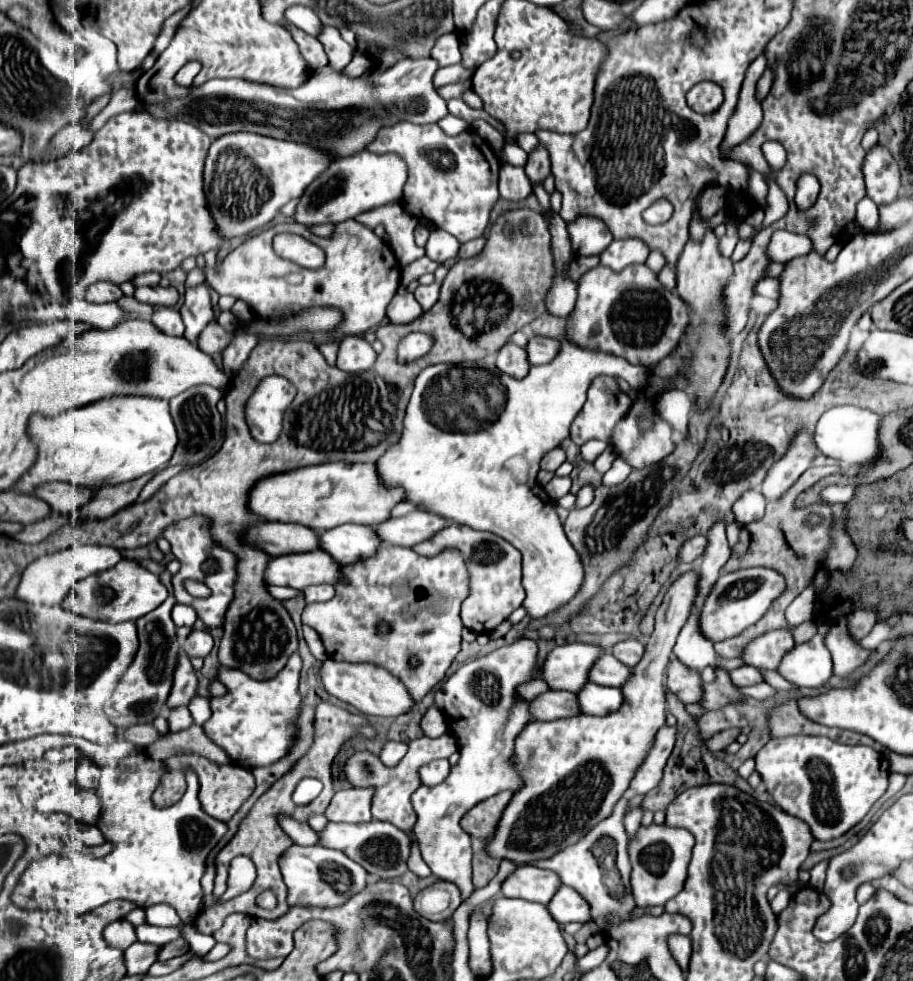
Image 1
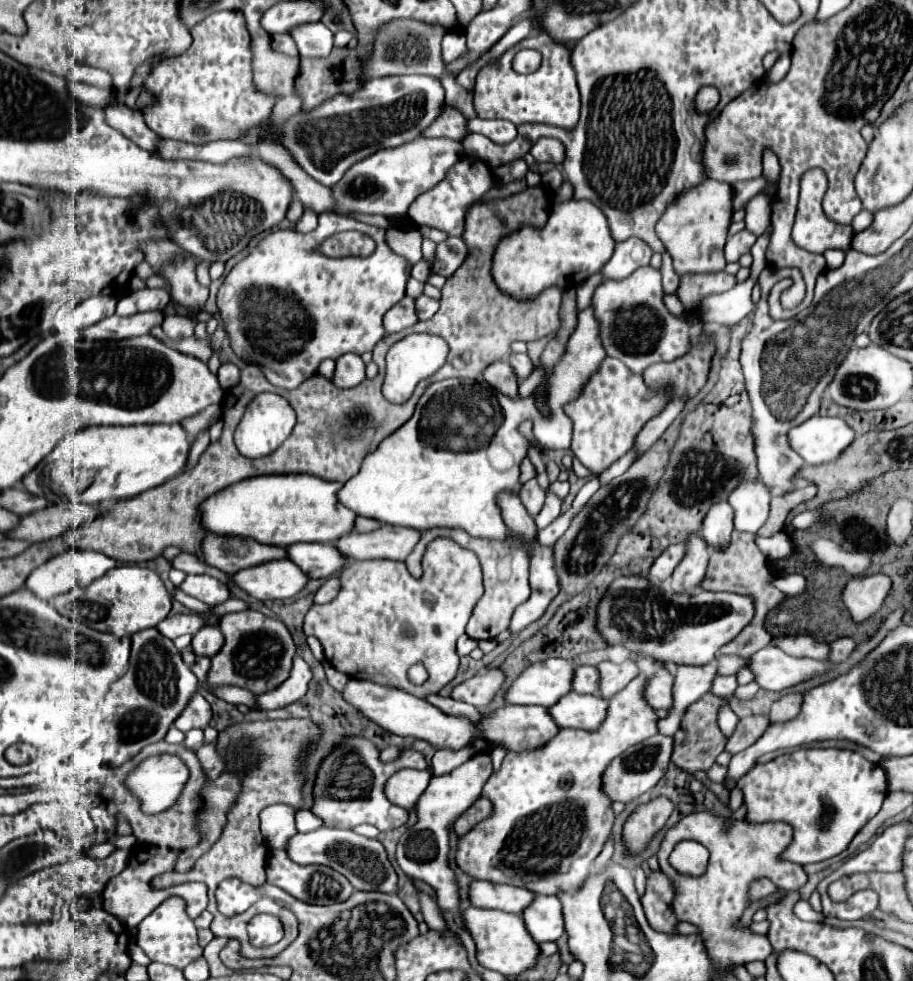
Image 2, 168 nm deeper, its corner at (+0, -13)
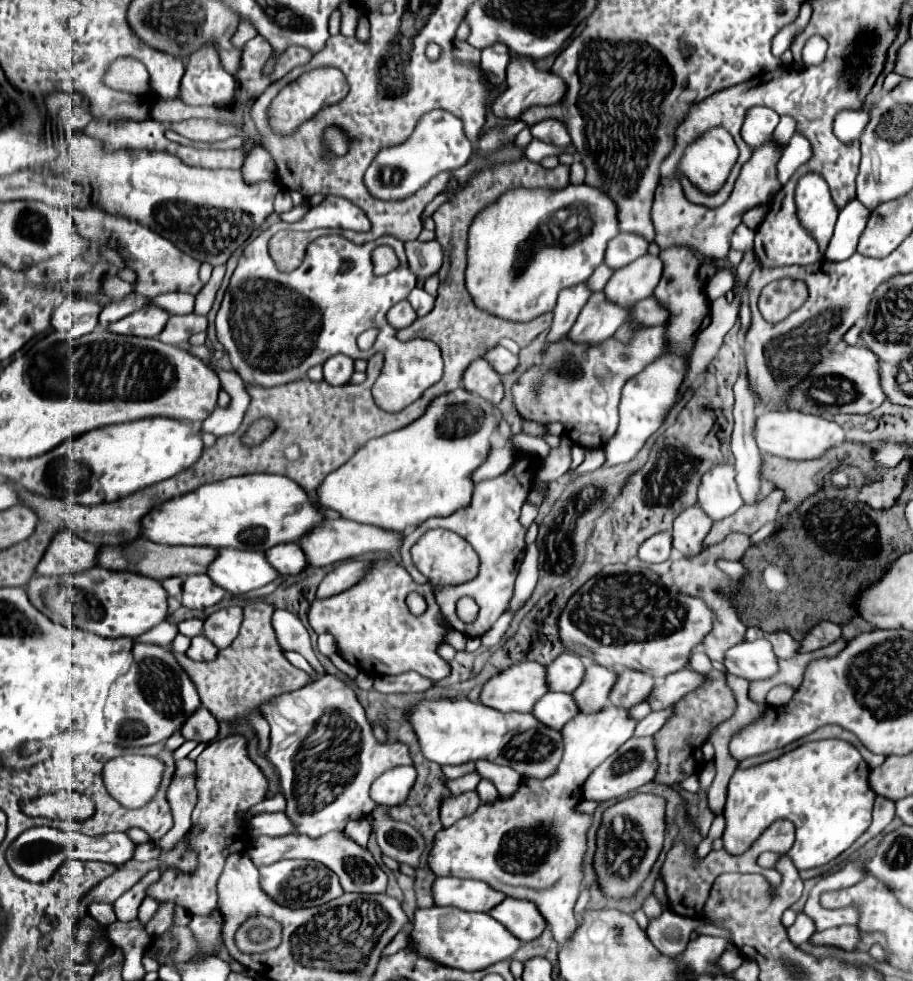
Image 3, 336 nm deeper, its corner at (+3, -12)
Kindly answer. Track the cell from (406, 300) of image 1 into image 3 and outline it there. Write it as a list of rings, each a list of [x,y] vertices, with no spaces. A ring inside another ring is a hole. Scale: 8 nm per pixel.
[[[407,300],[395,304],[395,306],[387,312],[387,322],[389,322],[395,330],[413,324],[415,318],[417,318],[417,314],[415,314],[415,310],[411,308],[411,304],[409,304]]]

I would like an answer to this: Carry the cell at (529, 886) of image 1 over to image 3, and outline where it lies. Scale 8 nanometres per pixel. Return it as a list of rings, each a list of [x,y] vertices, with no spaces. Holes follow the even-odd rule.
[[[437,878],[433,884],[433,896],[437,906],[455,906],[467,912],[489,912],[505,894],[491,890],[485,882],[461,880],[461,878]]]

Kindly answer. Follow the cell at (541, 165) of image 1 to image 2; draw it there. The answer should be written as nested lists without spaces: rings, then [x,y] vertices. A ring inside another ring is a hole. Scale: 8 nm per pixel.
[[[540,137],[540,139],[534,143],[534,147],[532,147],[530,153],[534,155],[534,159],[536,159],[538,163],[548,163],[548,161],[562,163],[564,157],[566,157],[566,149],[564,149],[562,141],[554,139],[554,137]]]

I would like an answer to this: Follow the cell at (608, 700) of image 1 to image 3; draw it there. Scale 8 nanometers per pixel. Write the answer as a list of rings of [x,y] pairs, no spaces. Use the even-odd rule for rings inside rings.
[[[547,692],[533,708],[533,716],[553,730],[561,730],[571,718],[579,714],[579,706],[571,694]]]

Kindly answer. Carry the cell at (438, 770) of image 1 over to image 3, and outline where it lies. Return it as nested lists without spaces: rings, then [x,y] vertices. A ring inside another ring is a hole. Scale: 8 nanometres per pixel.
[[[413,766],[391,768],[373,782],[371,798],[387,808],[399,806],[399,802],[405,802],[407,794],[411,794],[411,784],[415,784]]]

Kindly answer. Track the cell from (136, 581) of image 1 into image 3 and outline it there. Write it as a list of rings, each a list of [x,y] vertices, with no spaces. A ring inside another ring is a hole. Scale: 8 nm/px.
[[[91,568],[79,576],[43,578],[33,576],[27,584],[29,600],[37,610],[55,622],[77,626],[99,636],[137,638],[167,618],[167,592],[159,580],[137,572]]]

